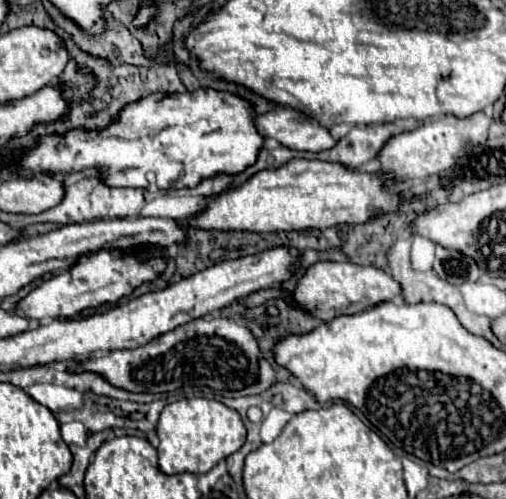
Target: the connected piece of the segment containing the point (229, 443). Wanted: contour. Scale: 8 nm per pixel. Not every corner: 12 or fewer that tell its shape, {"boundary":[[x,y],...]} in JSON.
{"boundary":[[222,402],[168,404],[158,420],[164,474],[206,474],[242,448]]}

